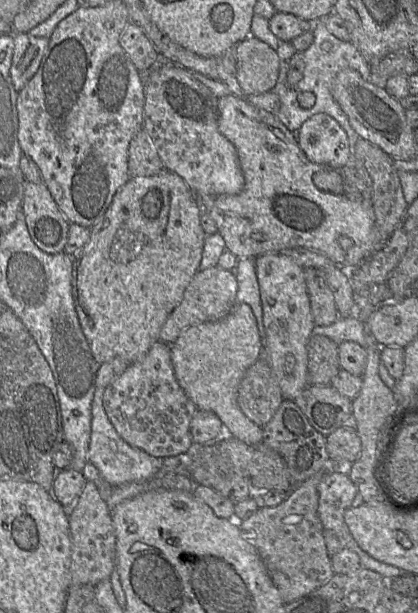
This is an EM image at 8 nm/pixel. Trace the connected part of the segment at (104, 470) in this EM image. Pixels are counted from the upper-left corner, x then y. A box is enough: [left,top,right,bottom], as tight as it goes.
[88,388,163,486]

